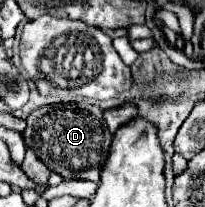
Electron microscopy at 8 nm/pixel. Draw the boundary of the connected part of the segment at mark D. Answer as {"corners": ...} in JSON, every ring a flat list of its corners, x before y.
{"corners":[[86,101,44,105,32,111,26,123,26,147,34,149,38,159,48,169,60,173,64,179,88,179,94,183,100,181,100,171,108,159,110,149,110,133,100,107,94,107]]}

